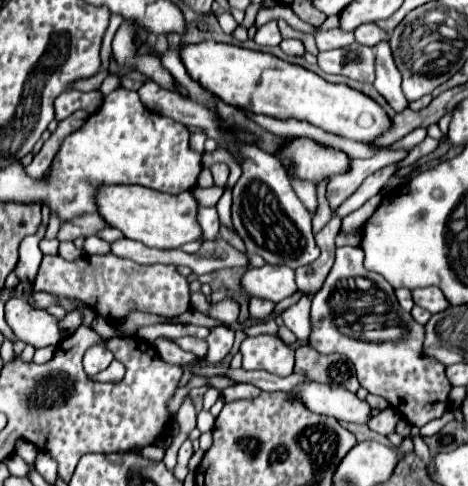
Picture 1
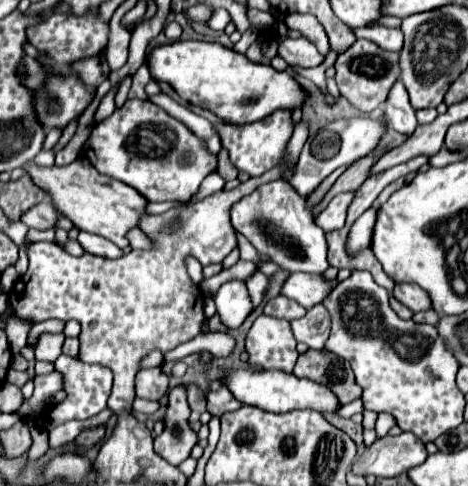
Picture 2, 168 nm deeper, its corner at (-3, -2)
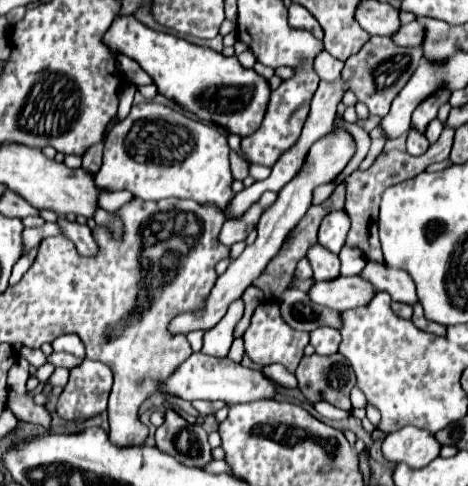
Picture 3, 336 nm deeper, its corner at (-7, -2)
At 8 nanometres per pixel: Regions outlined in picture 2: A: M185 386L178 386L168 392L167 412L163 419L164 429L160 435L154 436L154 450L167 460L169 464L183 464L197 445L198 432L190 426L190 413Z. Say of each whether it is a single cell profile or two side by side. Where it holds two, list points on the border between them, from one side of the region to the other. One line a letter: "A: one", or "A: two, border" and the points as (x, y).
A: one

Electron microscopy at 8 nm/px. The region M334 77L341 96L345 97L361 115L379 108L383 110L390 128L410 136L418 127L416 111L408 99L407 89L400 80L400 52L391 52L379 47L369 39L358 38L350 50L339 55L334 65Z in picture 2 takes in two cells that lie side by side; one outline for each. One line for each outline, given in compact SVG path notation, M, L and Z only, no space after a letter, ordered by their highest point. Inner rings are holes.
M358 38L350 50L339 55L334 65L334 77L341 96L345 97L361 115L382 108L391 87L400 80L402 68L400 66L400 52L391 52L379 47L369 39Z
M397 80L394 87L391 87L390 94L381 109L390 128L402 135L410 136L418 127L416 111L411 106L407 89L403 86L402 80Z

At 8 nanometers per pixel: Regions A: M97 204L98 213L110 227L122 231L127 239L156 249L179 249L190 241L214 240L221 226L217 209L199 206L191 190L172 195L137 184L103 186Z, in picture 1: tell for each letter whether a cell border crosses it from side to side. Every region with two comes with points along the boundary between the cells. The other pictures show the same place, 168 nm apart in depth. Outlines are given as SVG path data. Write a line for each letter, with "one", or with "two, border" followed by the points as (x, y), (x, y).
A: two, border (199, 206), (198, 222), (203, 239)

